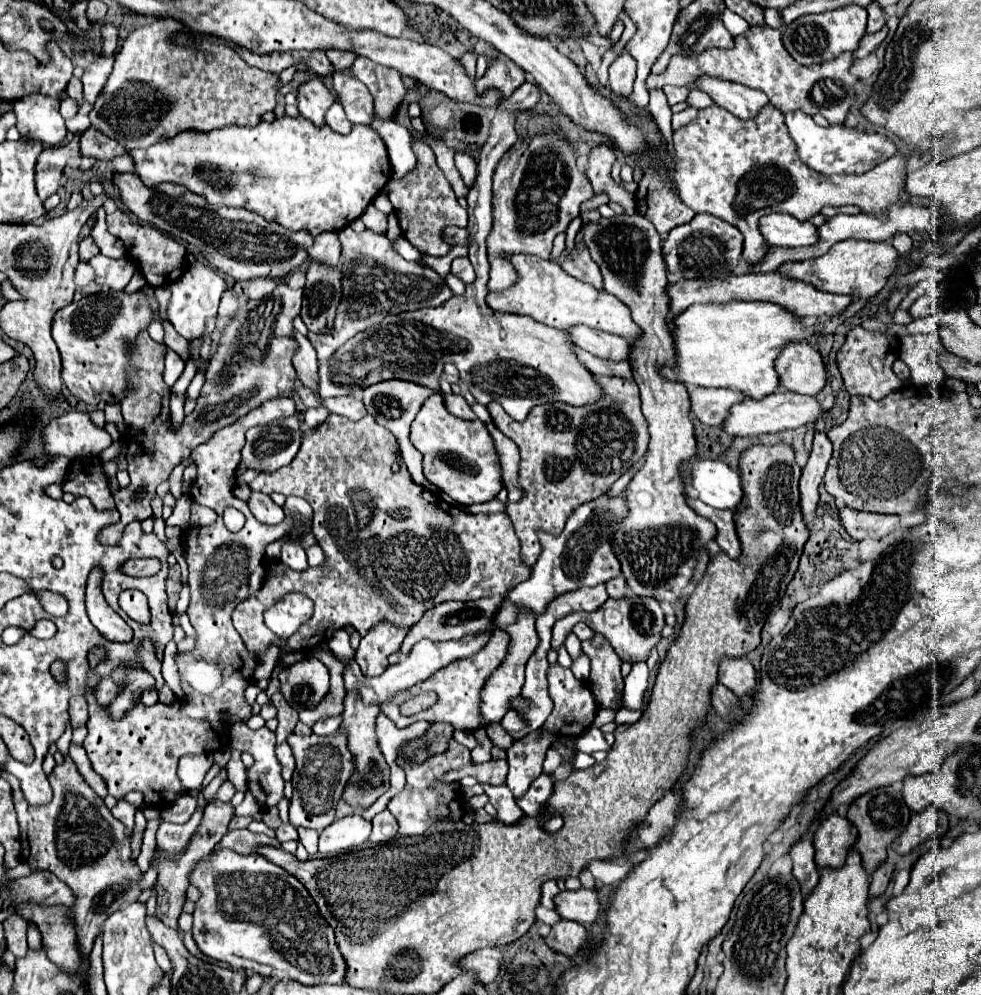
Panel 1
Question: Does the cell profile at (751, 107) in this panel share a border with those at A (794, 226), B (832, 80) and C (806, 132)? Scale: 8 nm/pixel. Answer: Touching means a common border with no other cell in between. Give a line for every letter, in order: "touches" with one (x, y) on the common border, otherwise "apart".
A: apart
B: touches (734, 82)
C: apart

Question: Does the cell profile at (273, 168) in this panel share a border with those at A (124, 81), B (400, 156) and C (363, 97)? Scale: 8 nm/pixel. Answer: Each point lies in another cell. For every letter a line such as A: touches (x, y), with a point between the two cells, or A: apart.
A: touches (196, 130)
B: touches (386, 148)
C: touches (362, 124)

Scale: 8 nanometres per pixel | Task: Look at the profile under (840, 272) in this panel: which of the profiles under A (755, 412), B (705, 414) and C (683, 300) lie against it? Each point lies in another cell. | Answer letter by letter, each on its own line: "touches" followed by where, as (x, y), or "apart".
A: apart
B: apart
C: touches (812, 285)

